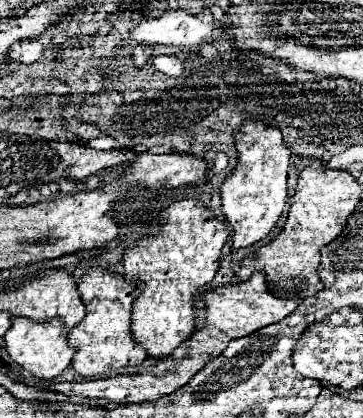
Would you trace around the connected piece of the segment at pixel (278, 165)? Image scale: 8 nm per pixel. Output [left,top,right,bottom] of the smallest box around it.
[222,121,290,249]

